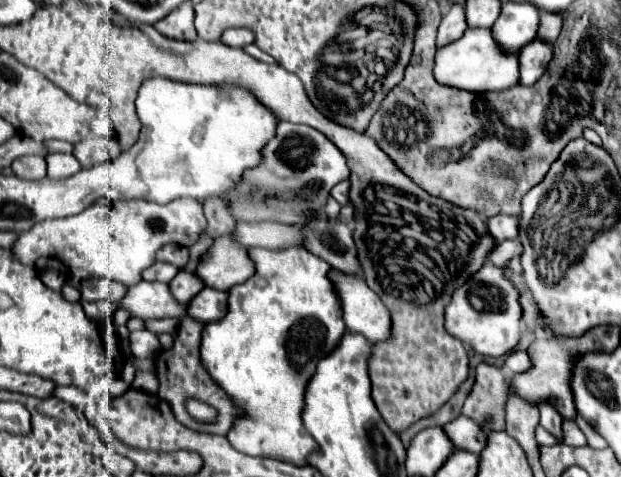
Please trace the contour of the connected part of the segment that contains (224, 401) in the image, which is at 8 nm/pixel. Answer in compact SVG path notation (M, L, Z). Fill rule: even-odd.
M181 318L179 320L179 328L177 328L177 338L171 350L163 350L157 360L155 360L155 374L159 380L159 390L157 396L161 400L167 400L171 404L171 410L175 414L175 418L181 424L187 424L189 428L195 428L197 432L211 432L211 434L223 434L229 432L231 428L231 420L237 414L237 410L233 408L229 396L225 396L225 392L213 382L213 378L207 374L207 370L201 366L199 362L199 344L201 344L201 330L203 326L191 318ZM187 400L199 400L211 408L217 410L217 418L215 422L199 422L195 420L189 412L187 412Z

